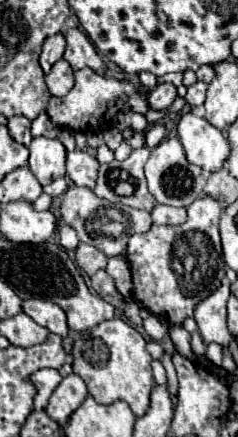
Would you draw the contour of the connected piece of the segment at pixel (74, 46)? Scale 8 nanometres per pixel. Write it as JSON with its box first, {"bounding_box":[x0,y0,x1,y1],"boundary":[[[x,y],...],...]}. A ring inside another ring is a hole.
{"bounding_box":[64,28,106,76],"boundary":[[[72,28],[66,34],[66,42],[68,42],[68,48],[64,52],[64,60],[72,66],[72,70],[82,70],[88,66],[102,76],[106,74],[106,66],[100,54],[96,52],[96,48],[92,46],[92,42],[88,40],[88,36],[82,30]]]}

